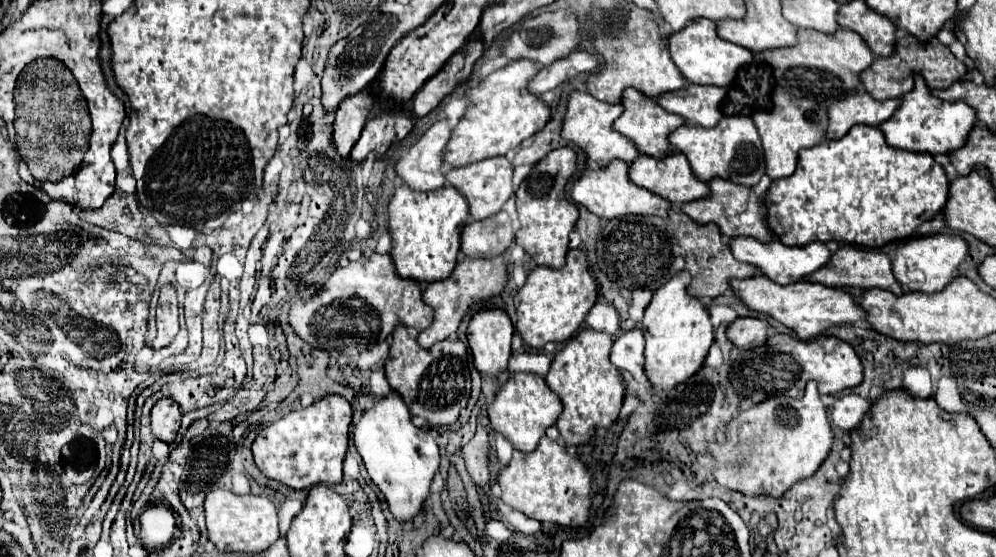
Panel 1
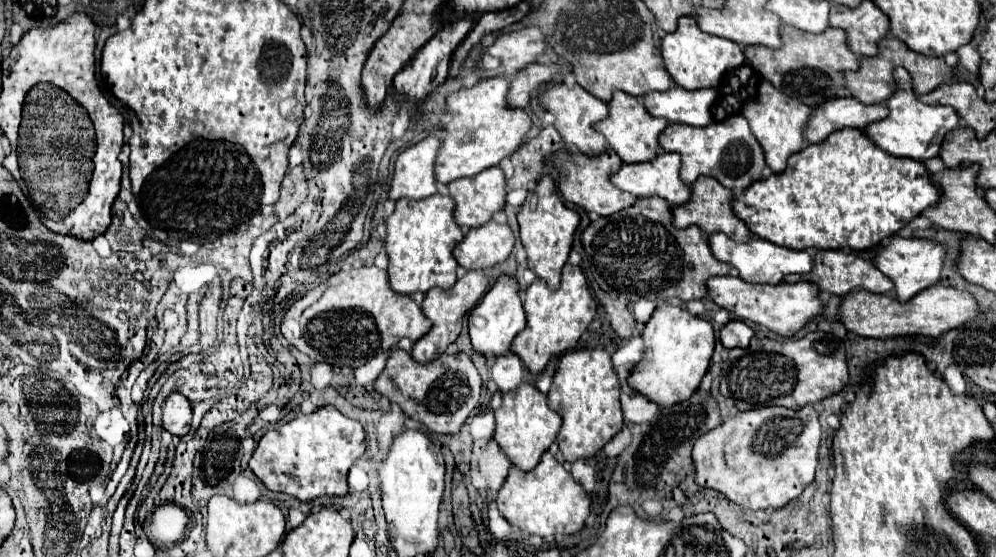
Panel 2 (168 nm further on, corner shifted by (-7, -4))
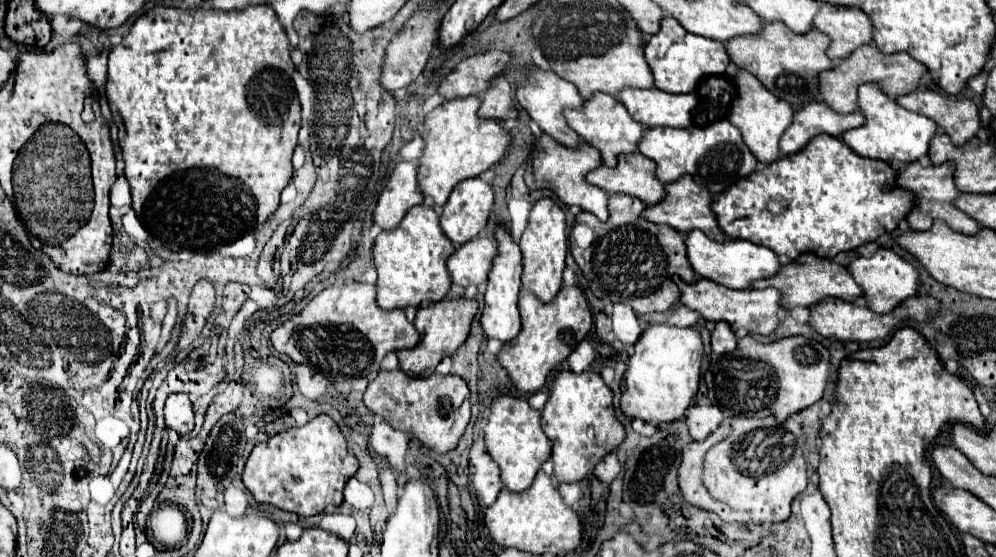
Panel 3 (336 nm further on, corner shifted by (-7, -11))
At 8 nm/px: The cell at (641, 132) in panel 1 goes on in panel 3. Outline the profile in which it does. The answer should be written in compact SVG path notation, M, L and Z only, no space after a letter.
M593 94L593 98L587 100L581 110L565 110L563 114L565 114L569 126L587 144L597 148L601 152L603 164L611 166L611 168L617 166L617 160L619 160L621 154L635 154L641 136L647 132L645 126L637 124L637 120L633 120L633 116L629 116L625 106L617 98L613 98L609 94Z

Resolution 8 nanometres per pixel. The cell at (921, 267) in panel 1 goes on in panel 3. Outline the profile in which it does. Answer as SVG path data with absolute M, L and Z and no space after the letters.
M879 248L869 258L859 256L849 264L849 272L857 280L857 284L865 290L867 306L877 314L891 312L893 308L897 308L897 304L905 302L911 296L917 296L919 290L919 270L909 260L897 256L893 250L887 248Z

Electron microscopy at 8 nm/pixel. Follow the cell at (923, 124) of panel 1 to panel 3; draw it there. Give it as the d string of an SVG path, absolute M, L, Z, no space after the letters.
M863 84L859 88L859 112L865 114L867 122L859 128L843 132L845 144L853 148L853 152L865 158L885 160L893 166L917 162L921 156L927 156L929 142L933 134L937 134L937 122L923 114L915 114L903 106L899 106L891 96L887 96L879 84Z

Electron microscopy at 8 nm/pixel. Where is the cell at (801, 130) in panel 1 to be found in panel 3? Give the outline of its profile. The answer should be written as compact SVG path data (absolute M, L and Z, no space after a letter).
M733 70L731 74L733 74L735 86L737 86L737 94L731 100L729 122L741 130L745 144L753 150L753 154L757 156L759 162L773 164L781 158L779 140L781 140L783 132L789 128L789 124L793 122L795 112L789 104L785 104L785 100L777 100L753 74L749 74L745 70Z

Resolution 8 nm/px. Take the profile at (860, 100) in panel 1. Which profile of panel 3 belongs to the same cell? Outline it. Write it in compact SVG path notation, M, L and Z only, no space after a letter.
M811 102L795 114L793 124L781 136L781 152L783 154L799 152L801 148L805 148L809 140L813 140L819 134L831 134L839 138L843 132L859 128L863 122L865 116L861 116L859 112L839 114L825 102Z

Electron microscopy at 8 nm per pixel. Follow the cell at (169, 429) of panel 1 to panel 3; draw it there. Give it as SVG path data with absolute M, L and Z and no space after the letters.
M173 394L167 398L165 424L181 436L193 430L193 404L185 394Z

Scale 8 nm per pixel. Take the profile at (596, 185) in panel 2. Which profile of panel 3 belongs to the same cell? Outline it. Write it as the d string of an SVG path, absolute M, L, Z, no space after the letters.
M545 134L545 136L541 136L541 140L539 138L535 140L535 150L531 154L531 174L535 178L533 188L549 188L557 194L557 198L565 206L579 206L581 210L591 212L599 220L605 222L609 218L609 194L585 180L585 176L599 166L603 166L601 156L587 142L583 142L581 148L573 150L573 148L567 148L567 146L555 142L551 136Z

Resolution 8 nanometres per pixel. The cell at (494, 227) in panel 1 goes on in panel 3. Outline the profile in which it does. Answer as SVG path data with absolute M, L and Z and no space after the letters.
M473 238L465 242L447 260L453 284L465 288L469 284L475 286L485 284L495 256L497 256L497 242L491 238Z

